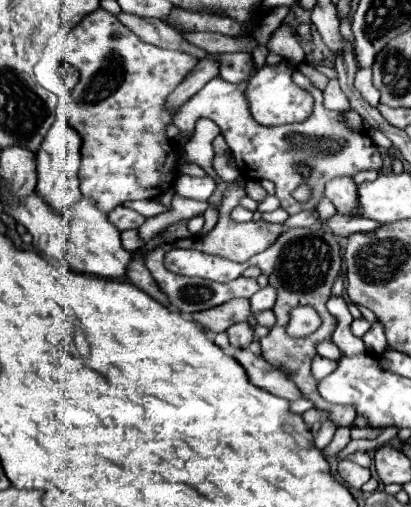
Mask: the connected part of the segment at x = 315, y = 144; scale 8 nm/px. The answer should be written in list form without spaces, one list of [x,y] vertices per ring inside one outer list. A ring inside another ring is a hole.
[[[294,70],[292,74],[292,80],[308,90],[314,100],[316,100],[316,106],[314,106],[314,114],[312,118],[308,118],[306,122],[302,122],[300,126],[274,126],[274,128],[268,128],[268,126],[260,126],[252,120],[252,114],[250,114],[250,108],[248,108],[248,102],[246,102],[246,88],[248,88],[248,80],[244,82],[238,82],[238,84],[230,84],[230,82],[224,82],[220,80],[218,76],[212,78],[198,94],[194,94],[182,108],[178,114],[204,114],[208,118],[216,118],[216,124],[218,124],[218,118],[222,118],[220,122],[220,134],[226,138],[226,144],[230,148],[230,153],[234,154],[236,158],[236,166],[238,170],[242,172],[244,178],[266,178],[270,182],[274,182],[275,195],[280,200],[280,206],[288,212],[288,214],[296,214],[296,212],[302,212],[302,210],[314,210],[316,204],[324,198],[324,186],[328,180],[336,178],[336,176],[356,176],[358,172],[362,170],[376,170],[380,172],[382,168],[382,156],[378,152],[378,146],[372,142],[372,138],[366,134],[366,132],[352,132],[348,130],[348,124],[344,124],[344,120],[340,120],[340,112],[332,112],[324,106],[324,98],[322,98],[322,92],[300,72],[300,70]],[[296,164],[312,164],[312,172],[310,176],[300,176],[300,172],[296,172]],[[305,182],[312,190],[312,198],[310,202],[306,204],[300,204],[292,198],[292,190]]]

